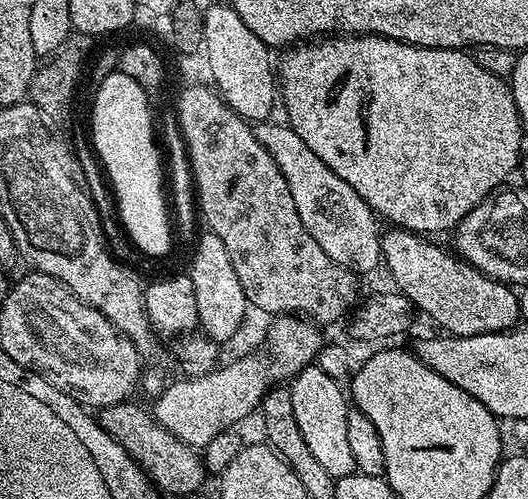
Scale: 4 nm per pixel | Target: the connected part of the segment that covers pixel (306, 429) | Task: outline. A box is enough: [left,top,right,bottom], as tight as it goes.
[289,366,357,480]

